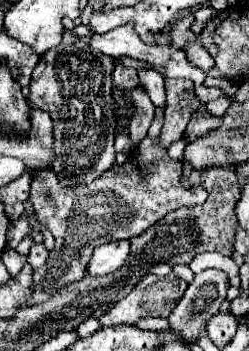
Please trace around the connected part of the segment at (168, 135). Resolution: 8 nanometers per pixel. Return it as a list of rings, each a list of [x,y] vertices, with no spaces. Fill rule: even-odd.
[[[165,79],[165,89],[167,89],[167,107],[165,107],[165,125],[159,135],[161,147],[169,147],[171,143],[183,137],[189,117],[197,107],[197,101],[193,99],[193,83],[189,79]]]

